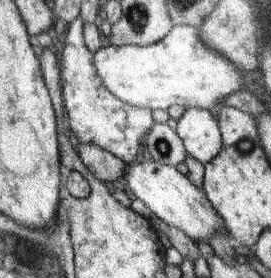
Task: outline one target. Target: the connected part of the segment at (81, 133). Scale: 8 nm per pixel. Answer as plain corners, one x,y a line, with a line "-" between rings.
80,16
68,25
67,30
68,36
66,36
58,61
62,81
62,99
69,132
74,133
80,143
94,144
123,162
135,161
140,144
144,142
155,124
153,112
149,109
134,108
118,100
114,94
106,90
102,80
98,80
98,76
93,71
93,53
86,48
84,43
83,21

